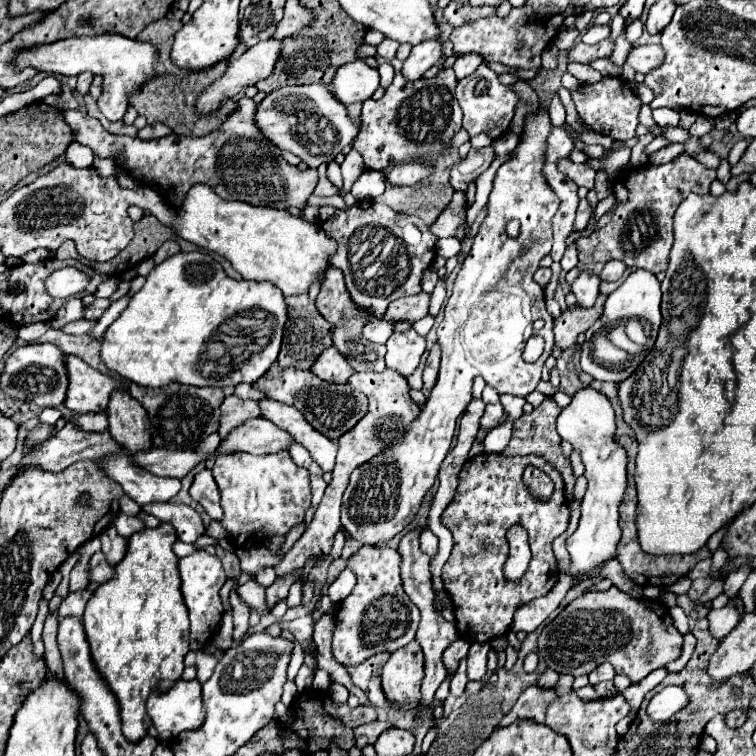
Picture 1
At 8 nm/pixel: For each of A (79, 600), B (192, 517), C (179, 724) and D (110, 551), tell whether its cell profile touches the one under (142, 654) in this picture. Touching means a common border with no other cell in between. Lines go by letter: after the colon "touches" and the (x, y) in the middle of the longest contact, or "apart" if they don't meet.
A: touches (87, 604)
B: touches (173, 528)
C: touches (154, 693)
D: touches (125, 552)

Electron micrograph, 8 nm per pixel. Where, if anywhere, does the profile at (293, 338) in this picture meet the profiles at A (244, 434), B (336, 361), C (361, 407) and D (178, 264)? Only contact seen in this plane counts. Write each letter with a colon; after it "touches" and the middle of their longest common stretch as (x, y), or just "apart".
A: apart
B: touches (318, 355)
C: touches (292, 366)
D: touches (284, 327)

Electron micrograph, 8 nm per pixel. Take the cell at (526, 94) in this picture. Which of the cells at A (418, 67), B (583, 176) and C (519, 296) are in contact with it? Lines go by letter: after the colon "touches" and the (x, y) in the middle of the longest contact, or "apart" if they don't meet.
A: apart
B: apart
C: touches (526, 118)

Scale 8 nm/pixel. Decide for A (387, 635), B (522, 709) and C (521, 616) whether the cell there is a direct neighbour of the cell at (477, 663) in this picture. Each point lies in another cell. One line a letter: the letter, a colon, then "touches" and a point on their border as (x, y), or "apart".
A: apart
B: apart
C: apart

